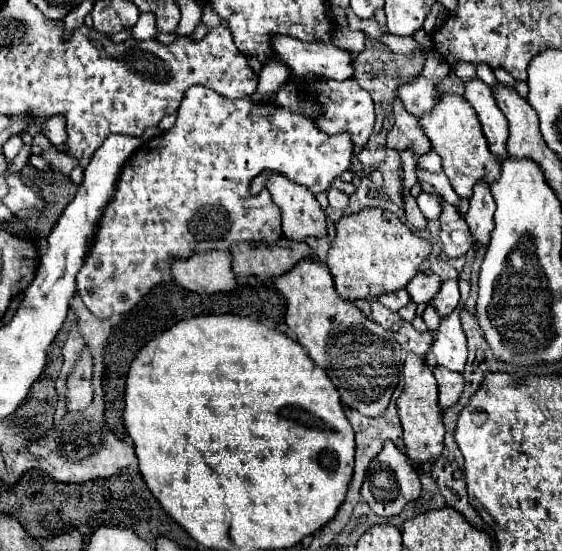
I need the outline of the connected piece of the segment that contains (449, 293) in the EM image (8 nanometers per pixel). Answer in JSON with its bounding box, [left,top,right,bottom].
[431,280,459,318]

